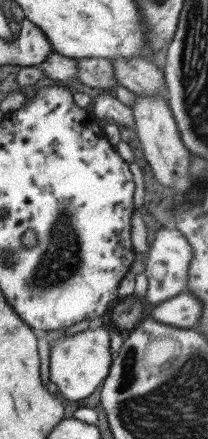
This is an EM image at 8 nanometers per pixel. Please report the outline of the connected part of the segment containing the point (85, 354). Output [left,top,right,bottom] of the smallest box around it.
[48,327,112,402]

